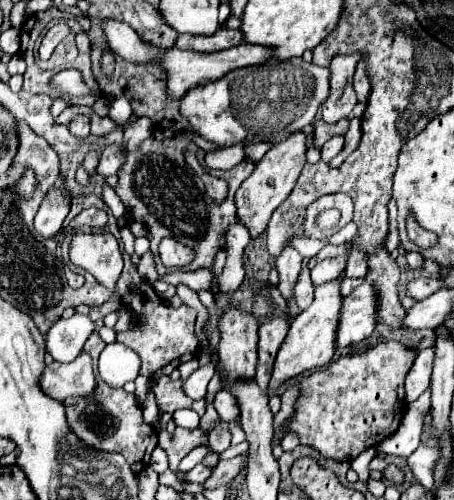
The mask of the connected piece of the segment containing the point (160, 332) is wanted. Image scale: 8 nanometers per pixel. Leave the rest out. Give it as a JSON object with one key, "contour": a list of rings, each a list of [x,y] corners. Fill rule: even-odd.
{"contour":[[[123,252],[124,268],[115,286],[117,298],[137,314],[137,326],[125,332],[117,332],[117,342],[131,346],[141,356],[141,374],[145,378],[157,378],[161,374],[171,374],[177,364],[193,358],[199,352],[199,338],[193,332],[195,312],[189,306],[171,308],[161,300],[149,282],[145,282],[133,265],[131,256]]]}

